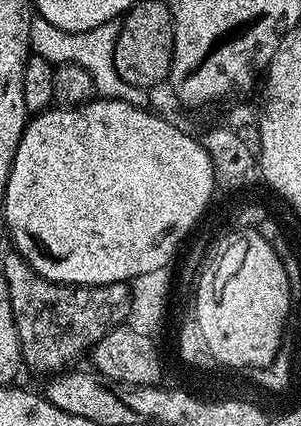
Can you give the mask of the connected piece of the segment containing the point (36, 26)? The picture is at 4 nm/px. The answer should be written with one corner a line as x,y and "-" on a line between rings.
37,16
29,23
29,48
36,57
45,58
54,64
74,62
79,64
79,68
87,68
94,91
100,97
117,98
132,106
144,107
146,91
140,86
127,84
115,68
115,40
118,29
118,23
112,21
87,32
63,32
63,28
55,28
55,24
47,24
47,20

